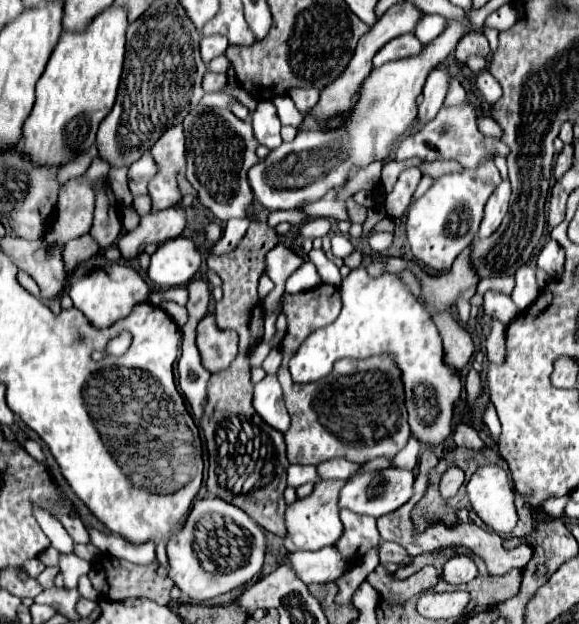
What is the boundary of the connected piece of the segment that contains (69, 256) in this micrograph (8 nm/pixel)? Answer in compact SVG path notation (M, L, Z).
M82 235L80 239L72 239L64 245L64 263L66 269L72 271L78 267L78 263L88 261L90 257L94 257L100 251L98 243L94 241L92 235Z

